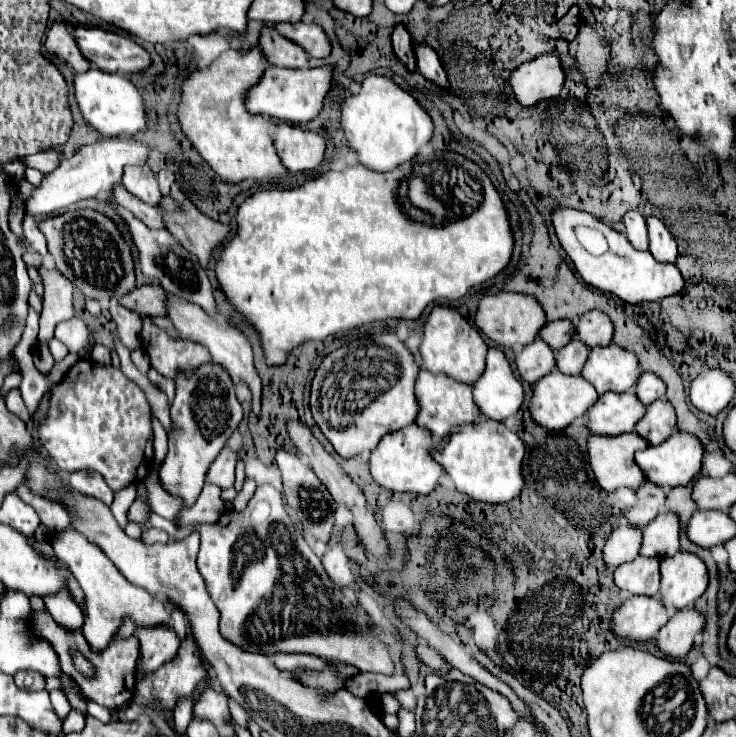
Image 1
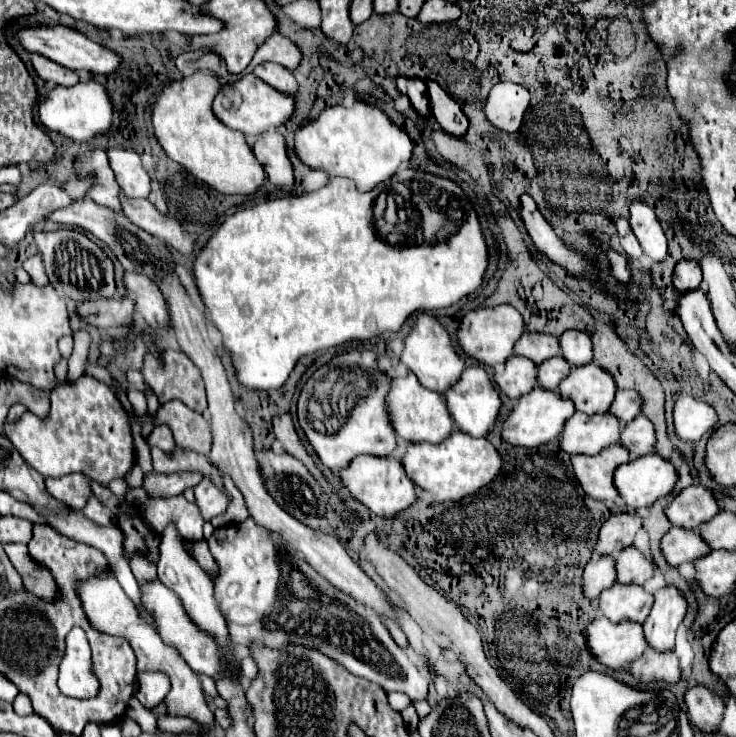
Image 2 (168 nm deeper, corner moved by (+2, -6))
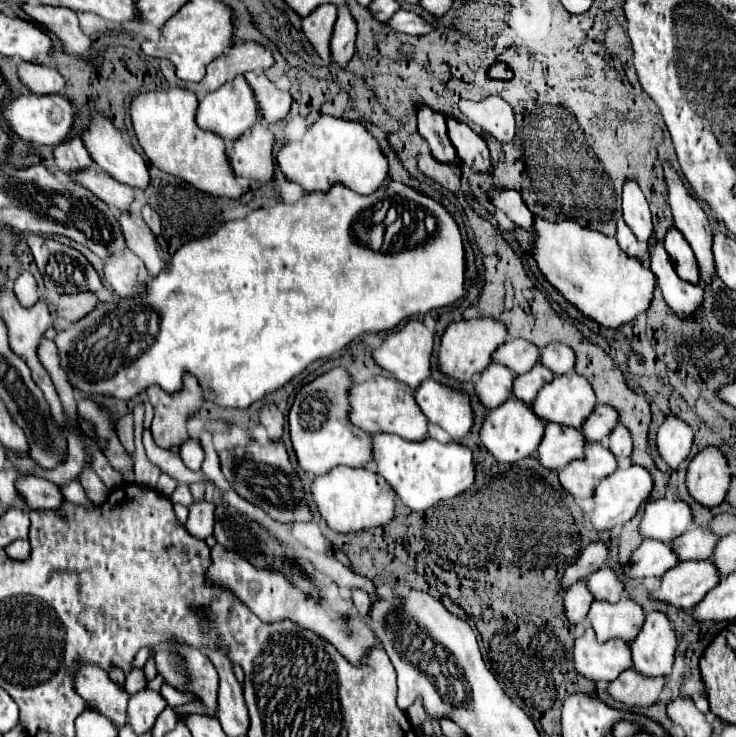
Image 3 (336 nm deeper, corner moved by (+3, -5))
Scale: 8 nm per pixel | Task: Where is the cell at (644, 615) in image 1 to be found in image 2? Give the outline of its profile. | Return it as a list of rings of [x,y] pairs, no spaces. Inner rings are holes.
[[[597,616],[585,628],[585,638],[599,664],[613,670],[629,666],[647,648],[641,624],[627,620],[613,624],[605,616]]]

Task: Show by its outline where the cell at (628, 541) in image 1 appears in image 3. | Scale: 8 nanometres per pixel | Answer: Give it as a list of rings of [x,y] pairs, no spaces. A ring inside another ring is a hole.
[[[580,579],[576,583],[572,583],[564,595],[564,607],[566,607],[566,615],[572,623],[582,623],[582,619],[586,617],[590,605],[594,601],[592,591],[586,585],[586,579]]]

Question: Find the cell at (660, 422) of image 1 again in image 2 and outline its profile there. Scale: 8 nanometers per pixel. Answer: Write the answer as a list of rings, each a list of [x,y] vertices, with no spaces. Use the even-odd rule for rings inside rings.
[[[639,414],[637,418],[633,418],[633,422],[629,422],[621,430],[621,440],[619,442],[629,450],[631,458],[645,456],[645,454],[653,452],[653,444],[655,444],[653,424],[643,414]]]

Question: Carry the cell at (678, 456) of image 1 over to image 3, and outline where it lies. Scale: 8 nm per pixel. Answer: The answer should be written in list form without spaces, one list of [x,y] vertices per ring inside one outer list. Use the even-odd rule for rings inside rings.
[[[630,465],[628,469],[618,469],[612,475],[608,475],[606,479],[602,479],[596,487],[594,493],[594,501],[596,501],[596,509],[590,513],[590,523],[594,529],[600,531],[610,531],[618,525],[624,525],[628,519],[632,519],[640,505],[648,501],[648,495],[652,493],[652,475],[648,469],[640,467],[640,465]]]

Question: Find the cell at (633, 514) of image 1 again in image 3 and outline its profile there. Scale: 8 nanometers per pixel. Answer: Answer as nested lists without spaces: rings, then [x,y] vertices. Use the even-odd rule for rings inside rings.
[[[594,541],[594,543],[590,543],[590,545],[582,551],[580,559],[564,571],[564,581],[562,581],[564,589],[568,589],[568,585],[572,585],[574,581],[584,579],[584,577],[592,575],[596,569],[604,567],[606,561],[608,561],[608,555],[610,555],[610,549],[608,549],[608,545],[606,545],[604,541]]]

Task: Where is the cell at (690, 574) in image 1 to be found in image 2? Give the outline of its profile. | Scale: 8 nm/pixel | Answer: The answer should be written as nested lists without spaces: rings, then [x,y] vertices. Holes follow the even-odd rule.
[[[665,586],[653,594],[655,602],[643,624],[647,646],[657,652],[669,652],[675,644],[675,632],[687,612],[687,602],[673,586]]]

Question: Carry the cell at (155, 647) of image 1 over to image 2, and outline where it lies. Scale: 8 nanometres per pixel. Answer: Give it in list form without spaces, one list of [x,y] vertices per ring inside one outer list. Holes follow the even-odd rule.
[[[143,672],[143,674],[139,674],[135,696],[139,698],[139,702],[147,710],[157,708],[167,694],[169,694],[169,678],[165,674],[161,674],[161,672]]]

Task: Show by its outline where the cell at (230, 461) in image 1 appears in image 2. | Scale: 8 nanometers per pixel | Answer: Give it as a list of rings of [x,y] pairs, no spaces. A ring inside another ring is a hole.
[[[201,480],[193,490],[195,490],[195,504],[199,506],[205,522],[209,522],[211,518],[225,512],[229,502],[227,502],[225,494],[219,492],[209,480]]]

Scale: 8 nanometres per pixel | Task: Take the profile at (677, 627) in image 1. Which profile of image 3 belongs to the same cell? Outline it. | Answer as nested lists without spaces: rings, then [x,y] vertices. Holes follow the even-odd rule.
[[[632,667],[608,685],[608,693],[628,705],[652,705],[658,701],[664,683],[666,677],[640,677],[640,673]]]

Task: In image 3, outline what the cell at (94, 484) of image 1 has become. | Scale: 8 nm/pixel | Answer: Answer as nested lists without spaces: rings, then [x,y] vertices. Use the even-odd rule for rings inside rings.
[[[24,477],[16,483],[20,495],[32,509],[60,509],[64,503],[62,489],[42,477]]]

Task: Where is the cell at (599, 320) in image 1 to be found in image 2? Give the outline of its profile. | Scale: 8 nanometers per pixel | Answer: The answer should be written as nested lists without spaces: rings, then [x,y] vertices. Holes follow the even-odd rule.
[[[567,330],[565,334],[559,336],[559,346],[561,346],[561,356],[571,366],[583,366],[583,364],[589,364],[593,360],[591,340],[583,332]]]

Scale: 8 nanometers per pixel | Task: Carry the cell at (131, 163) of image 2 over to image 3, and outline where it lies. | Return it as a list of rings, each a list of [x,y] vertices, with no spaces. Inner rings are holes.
[[[94,113],[88,129],[84,131],[82,135],[84,139],[84,145],[90,153],[90,157],[108,173],[112,175],[116,181],[120,183],[126,183],[126,185],[132,185],[132,187],[138,187],[138,189],[146,189],[148,183],[150,183],[150,175],[148,175],[148,167],[142,159],[142,155],[138,155],[132,147],[130,141],[126,141],[122,137],[122,133],[118,129],[114,129],[114,125],[102,115],[102,113]]]

